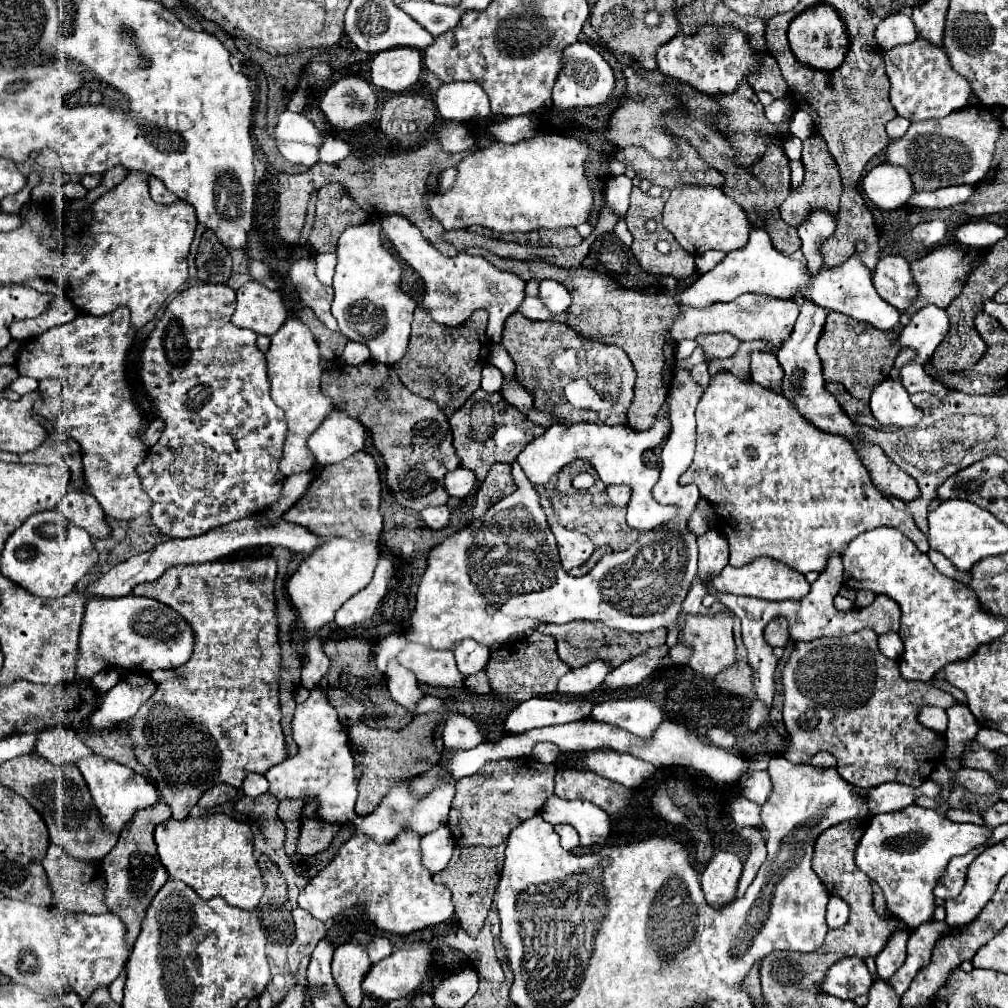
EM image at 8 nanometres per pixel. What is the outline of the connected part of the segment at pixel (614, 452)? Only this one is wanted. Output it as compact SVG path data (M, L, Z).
M667 403L659 411L657 423L649 431L633 431L629 425L593 425L593 423L577 423L577 425L553 425L541 437L533 439L519 455L517 463L521 465L523 473L535 485L547 485L553 475L557 475L569 463L581 459L589 461L591 467L597 471L599 479L605 485L627 485L631 487L631 501L627 503L627 523L639 531L651 531L658 527L665 527L671 519L677 517L679 507L675 505L661 505L653 499L653 487L659 481L659 471L643 463L643 453L651 447L659 445L661 439L671 431L669 423L669 409Z

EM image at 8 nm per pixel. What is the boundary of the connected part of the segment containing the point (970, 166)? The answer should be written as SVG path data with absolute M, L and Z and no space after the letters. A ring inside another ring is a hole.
M969 105L951 115L935 121L911 123L905 137L887 147L887 163L907 167L915 185L915 191L933 191L947 185L975 185L981 181L995 153L997 139L1003 125L991 109L983 105Z

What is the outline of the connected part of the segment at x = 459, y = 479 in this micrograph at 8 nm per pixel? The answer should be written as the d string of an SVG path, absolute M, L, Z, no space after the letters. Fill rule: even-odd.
M457 467L455 471L449 471L449 475L445 475L445 489L451 497L465 499L477 485L477 475L465 467Z

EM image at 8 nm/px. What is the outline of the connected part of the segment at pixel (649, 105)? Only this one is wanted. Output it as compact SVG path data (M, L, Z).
M623 67L623 77L625 77L625 91L619 99L617 109L609 117L609 123L605 129L605 139L621 149L627 145L639 145L639 147L645 147L653 157L667 159L671 155L673 141L671 141L671 135L667 135L663 115L669 109L677 107L677 101L673 97L673 89L667 91L663 87L645 83L645 79L639 77L631 67Z

